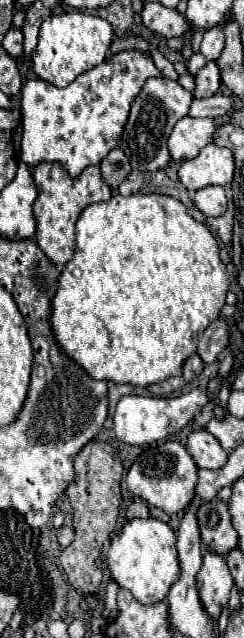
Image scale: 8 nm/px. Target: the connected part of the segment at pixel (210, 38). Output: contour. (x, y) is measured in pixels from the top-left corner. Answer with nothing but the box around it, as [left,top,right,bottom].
[201,26,225,60]

